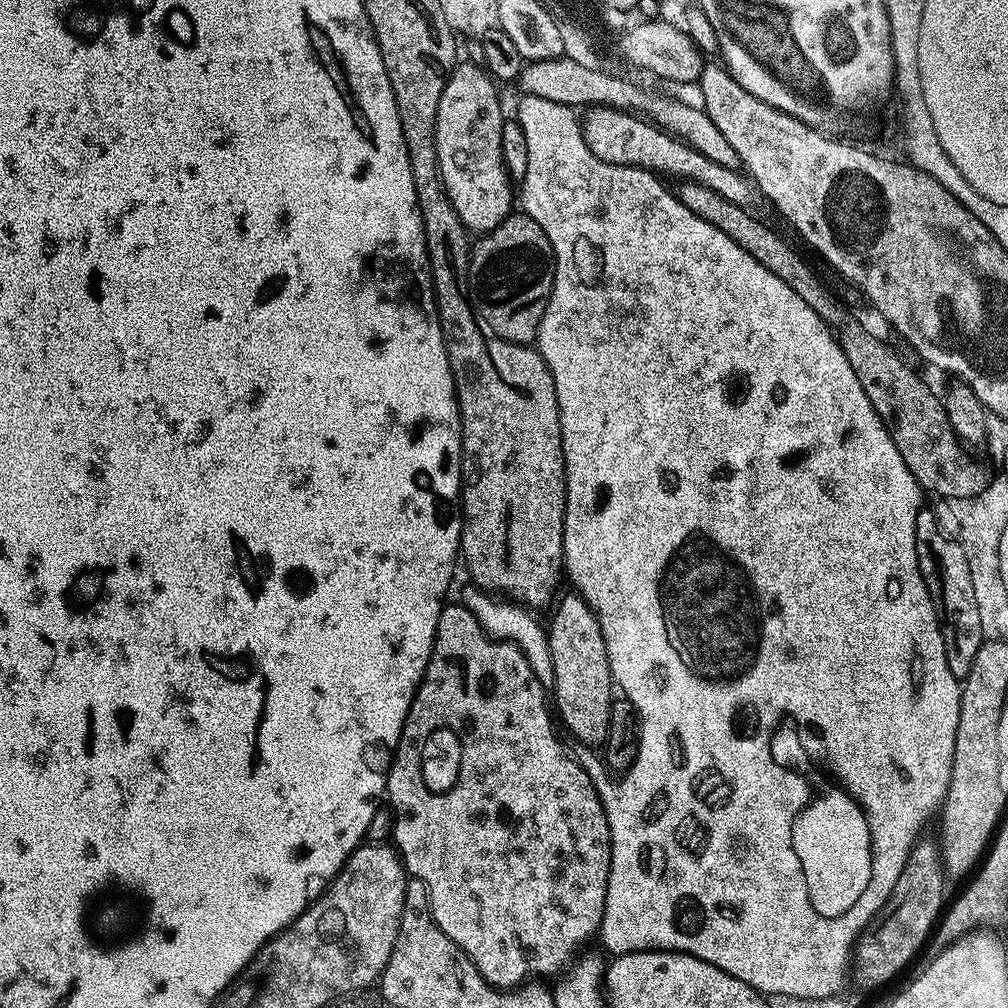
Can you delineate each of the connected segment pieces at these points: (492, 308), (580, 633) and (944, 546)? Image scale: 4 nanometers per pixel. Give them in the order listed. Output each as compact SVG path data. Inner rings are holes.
M510 214L498 227L477 240L480 241L477 244L475 241L470 252L466 285L476 325L486 336L495 336L511 344L531 345L556 277L556 259L550 238L542 234L542 226L538 226L534 218Z
M571 594L555 605L552 625L547 625L549 650L552 655L550 688L556 695L556 712L568 732L580 744L603 745L608 736L612 713L614 685L604 654L604 639L591 609L579 595Z
M921 507L916 519L916 557L921 569L940 568L940 596L938 592L938 608L942 613L942 620L947 625L943 633L944 653L948 669L957 678L968 675L970 666L978 654L983 643L983 636L979 626L978 608L974 602L974 589L970 580L970 569L960 546L940 531L933 509Z

